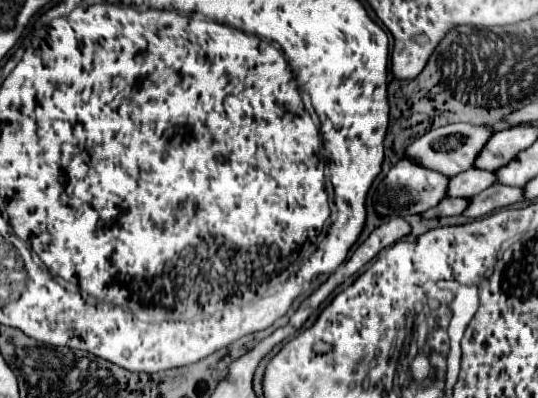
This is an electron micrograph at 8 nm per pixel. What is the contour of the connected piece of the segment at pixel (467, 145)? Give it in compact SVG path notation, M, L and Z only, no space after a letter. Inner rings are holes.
M448 124L448 126L440 126L434 128L430 132L426 132L424 136L416 138L404 152L404 158L424 164L424 168L432 168L434 172L440 172L448 178L472 168L474 158L478 156L478 152L482 150L482 146L488 142L488 138L492 136L492 132L484 126L470 126L470 124Z

